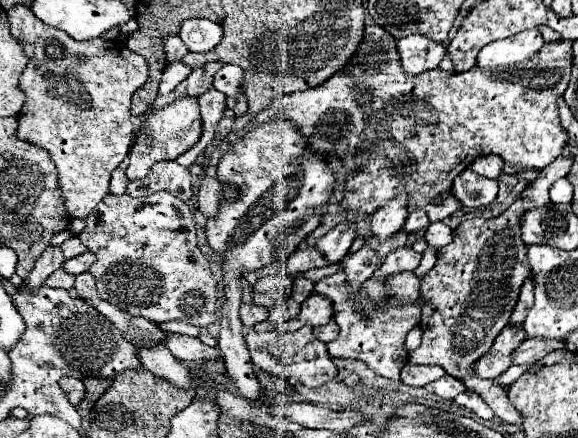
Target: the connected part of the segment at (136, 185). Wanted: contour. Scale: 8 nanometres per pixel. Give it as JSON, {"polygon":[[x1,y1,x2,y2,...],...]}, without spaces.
{"polygon":[[161,160,157,162,151,172,145,178,133,180,127,186,127,194,137,196,149,196,153,192,165,190,183,202,191,198,191,174,185,166,177,164,175,160]]}

